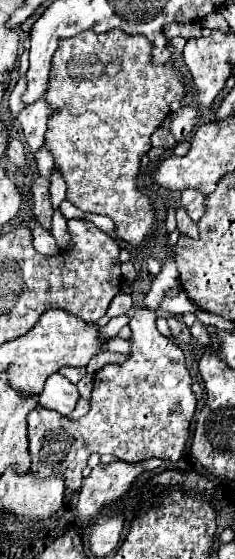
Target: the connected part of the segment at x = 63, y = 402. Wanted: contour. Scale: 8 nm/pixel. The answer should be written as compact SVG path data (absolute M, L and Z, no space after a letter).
M52 374L46 384L44 384L44 392L40 392L38 402L44 408L56 410L60 414L70 414L76 408L80 394L76 384L72 384L68 378L64 378L62 374Z

